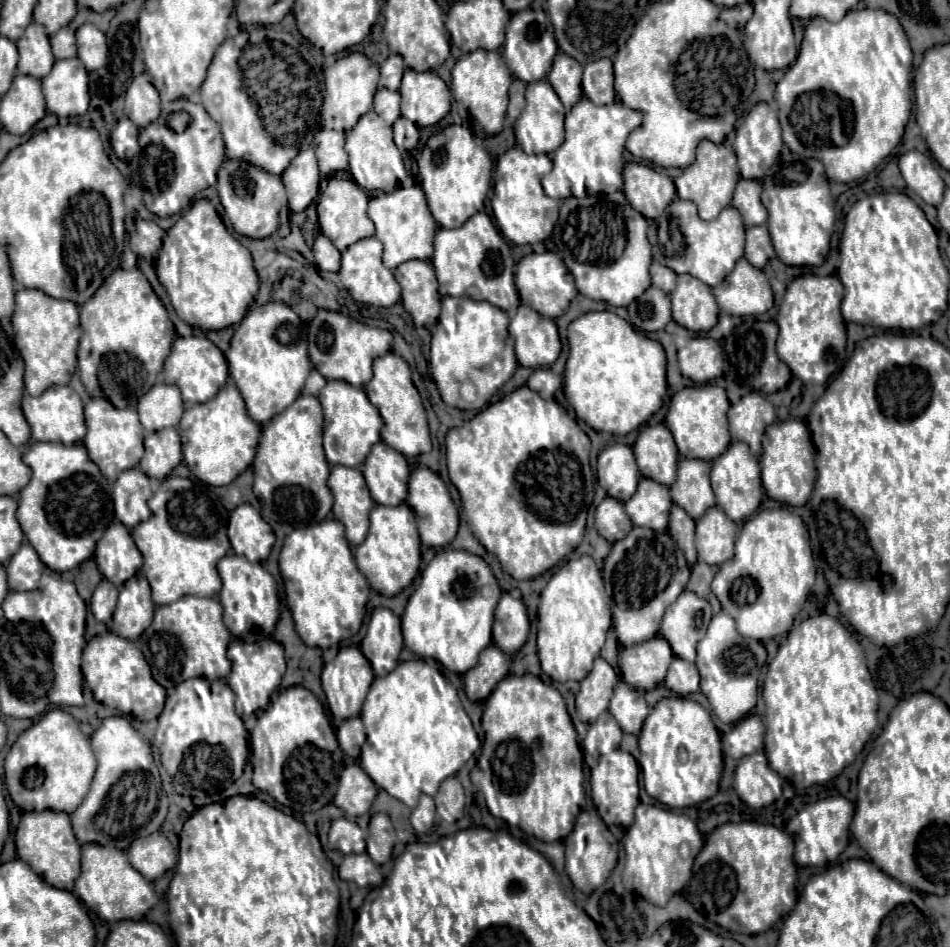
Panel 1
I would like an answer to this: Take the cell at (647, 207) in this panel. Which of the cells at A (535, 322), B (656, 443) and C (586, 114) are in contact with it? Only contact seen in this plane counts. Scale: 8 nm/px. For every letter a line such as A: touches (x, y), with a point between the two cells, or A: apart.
A: apart
B: apart
C: touches (623, 174)

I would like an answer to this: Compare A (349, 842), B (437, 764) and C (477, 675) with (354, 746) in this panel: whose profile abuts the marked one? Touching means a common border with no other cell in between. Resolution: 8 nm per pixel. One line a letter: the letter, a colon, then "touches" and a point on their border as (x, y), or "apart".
A: apart
B: touches (365, 734)
C: apart

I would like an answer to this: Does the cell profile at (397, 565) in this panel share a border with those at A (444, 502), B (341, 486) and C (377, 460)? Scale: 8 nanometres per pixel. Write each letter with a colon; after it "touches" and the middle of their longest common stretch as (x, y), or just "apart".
A: touches (415, 522)
B: touches (368, 527)
C: touches (390, 505)

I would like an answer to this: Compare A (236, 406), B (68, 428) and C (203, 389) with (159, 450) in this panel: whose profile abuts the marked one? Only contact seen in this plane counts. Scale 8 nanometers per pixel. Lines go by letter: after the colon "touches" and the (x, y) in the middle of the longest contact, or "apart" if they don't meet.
A: touches (181, 443)
B: apart
C: apart

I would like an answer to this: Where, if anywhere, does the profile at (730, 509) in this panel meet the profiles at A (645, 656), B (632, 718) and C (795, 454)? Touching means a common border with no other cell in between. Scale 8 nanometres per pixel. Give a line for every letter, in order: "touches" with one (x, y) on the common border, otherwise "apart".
A: apart
B: apart
C: touches (760, 477)

